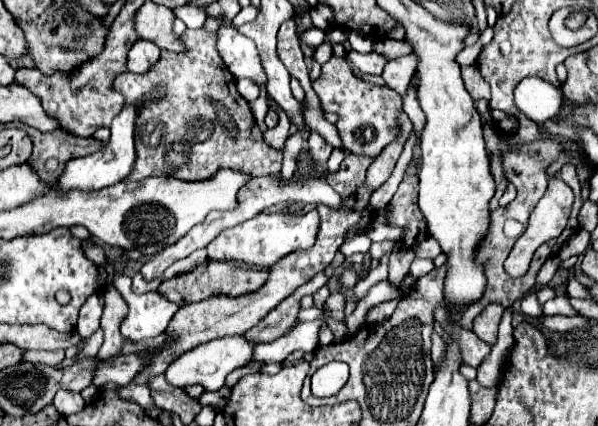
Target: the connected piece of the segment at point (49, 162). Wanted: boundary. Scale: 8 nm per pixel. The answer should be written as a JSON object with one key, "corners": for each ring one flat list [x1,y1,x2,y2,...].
{"corners":[[25,127,27,135,33,141,33,155,29,157,29,165,37,169,43,181,53,183,65,167,65,163,73,157,91,155,91,151,99,151,105,147,103,141,95,137,77,137,67,133,65,129,55,129,51,133,41,133,33,127]]}

